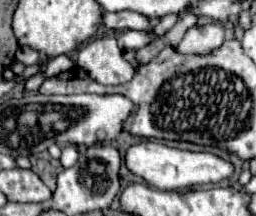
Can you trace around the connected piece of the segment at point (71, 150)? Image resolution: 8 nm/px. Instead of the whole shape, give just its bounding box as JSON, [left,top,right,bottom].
[61,145,79,169]

